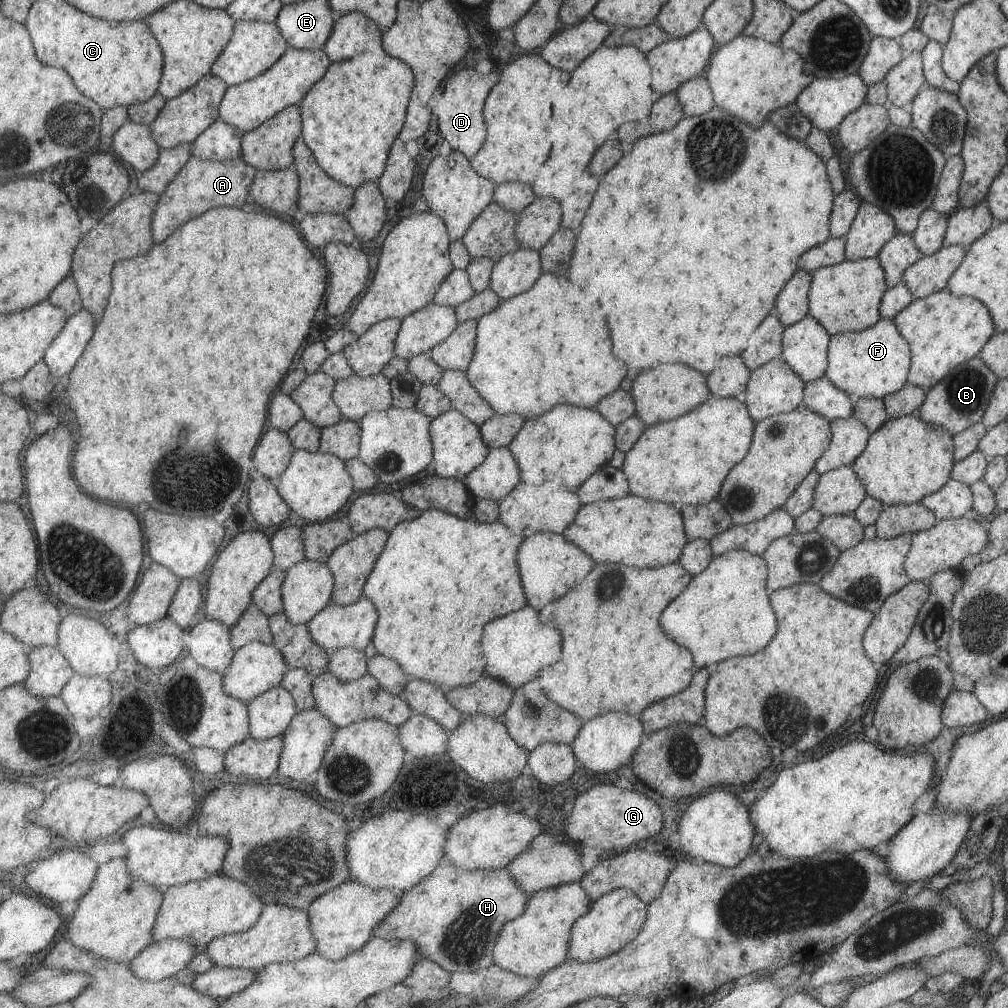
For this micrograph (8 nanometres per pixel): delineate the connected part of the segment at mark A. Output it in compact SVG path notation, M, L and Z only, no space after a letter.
M192 156L182 168L182 172L161 195L158 209L154 214L154 241L156 244L166 241L177 228L189 220L201 216L208 210L219 207L241 208L251 194L256 174L256 166L250 165L242 156L224 161L206 161Z

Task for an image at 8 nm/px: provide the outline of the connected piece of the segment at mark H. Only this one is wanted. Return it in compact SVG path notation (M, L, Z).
M443 859L415 886L399 894L397 904L381 923L374 926L371 936L387 940L412 940L418 956L427 957L448 973L476 972L492 964L492 948L497 933L505 922L523 912L526 902L526 894L514 883L505 868L464 871Z

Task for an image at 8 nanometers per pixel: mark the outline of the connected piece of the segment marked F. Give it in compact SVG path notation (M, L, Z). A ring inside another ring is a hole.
M881 317L873 326L865 330L849 331L830 336L826 352L827 366L824 376L827 380L852 398L865 397L881 399L886 394L897 392L905 383L910 367L910 348L899 334L893 319Z

